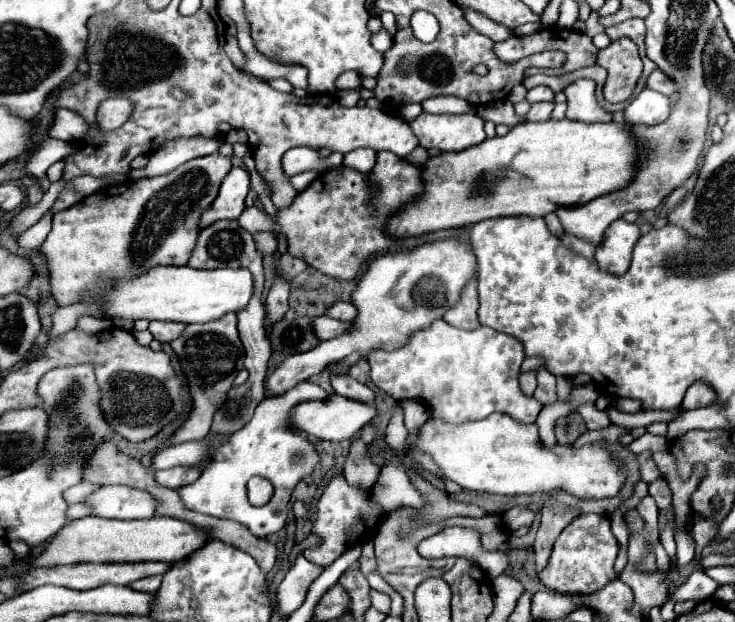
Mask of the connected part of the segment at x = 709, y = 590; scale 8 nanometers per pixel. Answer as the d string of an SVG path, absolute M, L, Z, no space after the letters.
M695 570L687 581L676 590L676 594L672 594L670 598L672 600L702 602L702 600L712 597L718 586L704 570Z

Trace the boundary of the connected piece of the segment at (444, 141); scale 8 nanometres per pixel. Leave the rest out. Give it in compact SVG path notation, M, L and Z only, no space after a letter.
M422 112L410 122L410 128L422 148L434 148L440 152L460 152L480 144L486 138L484 120L478 114L434 116Z

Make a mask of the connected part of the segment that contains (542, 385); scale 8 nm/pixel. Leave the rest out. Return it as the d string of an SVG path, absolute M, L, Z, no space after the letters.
M544 368L536 370L536 378L538 378L538 398L536 400L542 404L556 402L556 378Z

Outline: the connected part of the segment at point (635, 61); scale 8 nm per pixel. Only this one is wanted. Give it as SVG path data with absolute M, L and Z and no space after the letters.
M628 38L614 40L608 48L602 48L596 57L596 64L608 70L604 84L606 102L624 102L642 74L642 60L638 48Z

